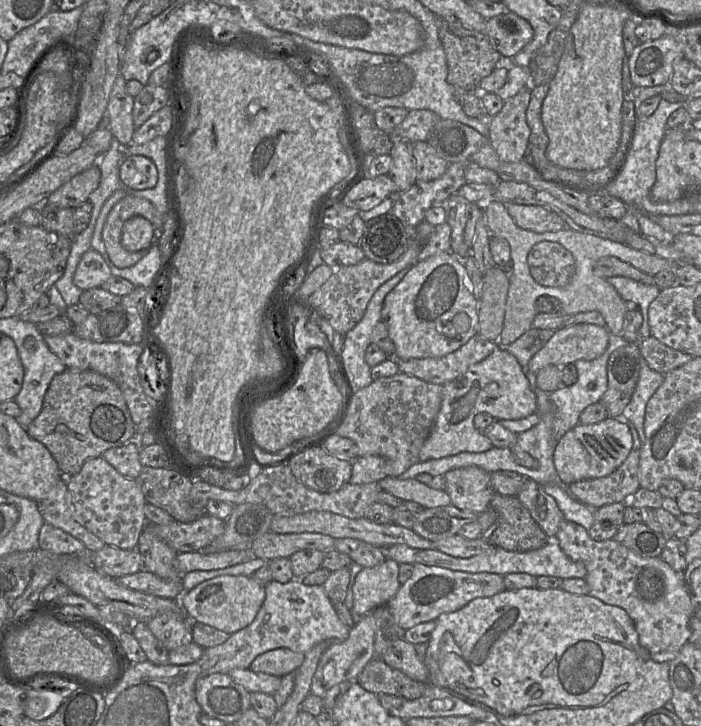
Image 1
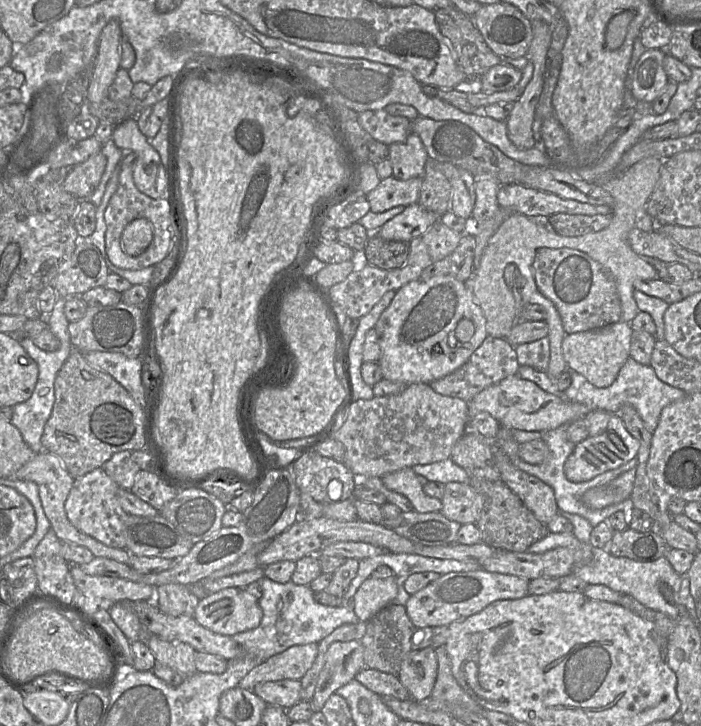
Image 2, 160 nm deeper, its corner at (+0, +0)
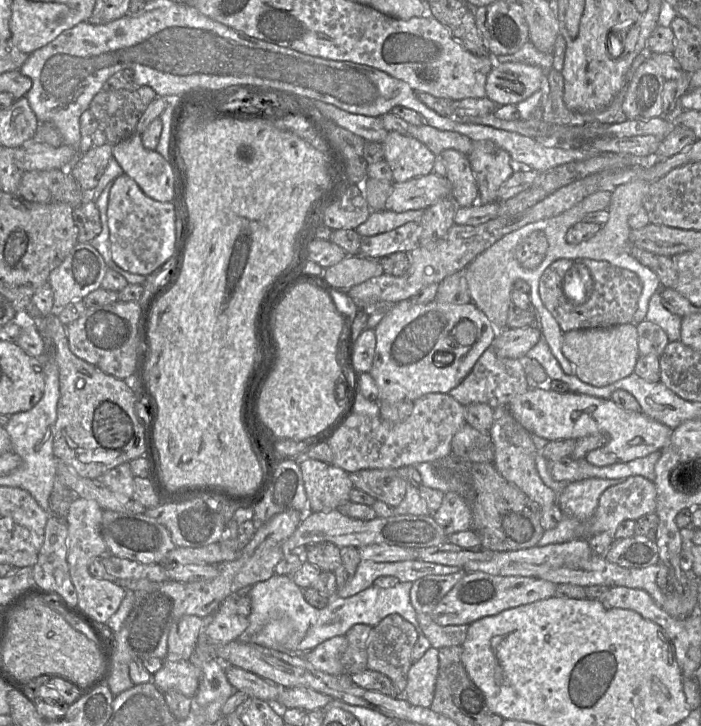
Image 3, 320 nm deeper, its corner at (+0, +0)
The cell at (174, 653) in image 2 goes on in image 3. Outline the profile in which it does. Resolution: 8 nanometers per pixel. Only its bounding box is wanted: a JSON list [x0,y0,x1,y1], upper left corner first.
[152,660,200,698]

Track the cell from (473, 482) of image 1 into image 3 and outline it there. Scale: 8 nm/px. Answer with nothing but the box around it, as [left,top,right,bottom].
[433,491,472,537]

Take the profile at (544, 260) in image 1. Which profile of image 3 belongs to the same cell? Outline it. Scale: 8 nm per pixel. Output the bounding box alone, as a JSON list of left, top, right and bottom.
[539,258,642,332]

